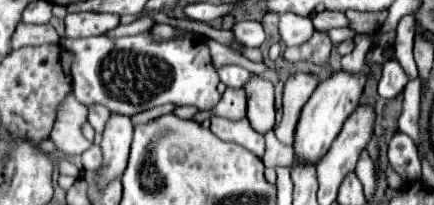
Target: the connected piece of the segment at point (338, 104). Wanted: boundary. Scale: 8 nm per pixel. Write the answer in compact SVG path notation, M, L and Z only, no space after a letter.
M337 70L337 72L329 74L323 82L319 82L315 92L307 100L307 104L303 106L301 118L297 122L295 144L293 144L295 160L307 162L307 164L317 164L317 160L325 156L331 142L341 132L341 126L347 120L347 116L359 106L359 98L363 94L367 78L369 78L369 74L365 74L365 72L355 72L353 74L353 72Z

